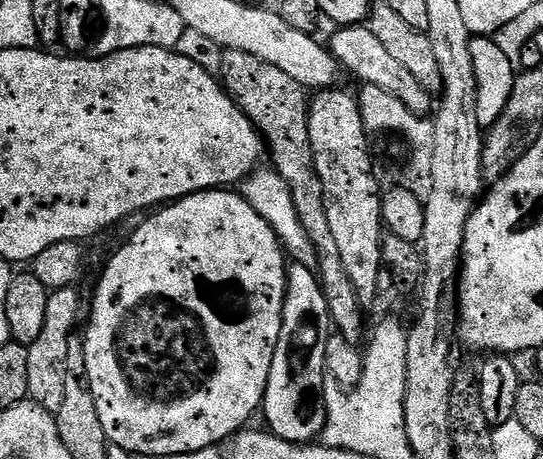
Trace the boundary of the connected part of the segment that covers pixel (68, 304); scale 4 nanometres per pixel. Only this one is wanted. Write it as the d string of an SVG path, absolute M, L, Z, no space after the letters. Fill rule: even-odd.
M65 287L51 291L48 297L48 310L44 312L44 329L40 337L29 344L28 353L28 389L29 398L42 406L46 411L57 413L64 402L66 388L66 358L68 357L68 339L76 334L74 327L78 323L78 295L74 287Z

